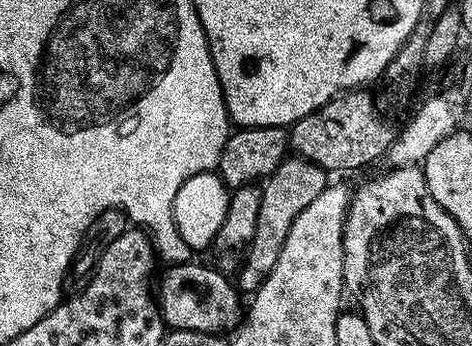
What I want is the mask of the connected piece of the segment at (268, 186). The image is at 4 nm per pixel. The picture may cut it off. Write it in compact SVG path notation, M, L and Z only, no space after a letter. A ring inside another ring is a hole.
M296 156L286 157L271 175L266 177L261 189L258 219L255 222L255 232L247 247L247 259L240 265L236 275L238 289L244 293L254 293L264 277L269 274L271 268L279 258L279 253L286 243L288 232L295 217L303 212L329 185L328 171L314 162ZM249 270L253 270L253 282L245 282L249 278Z

